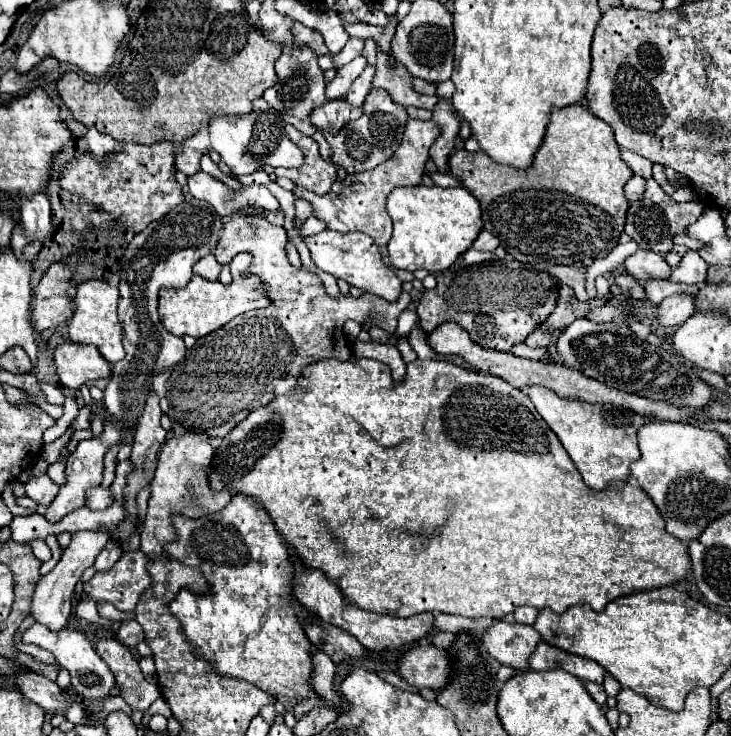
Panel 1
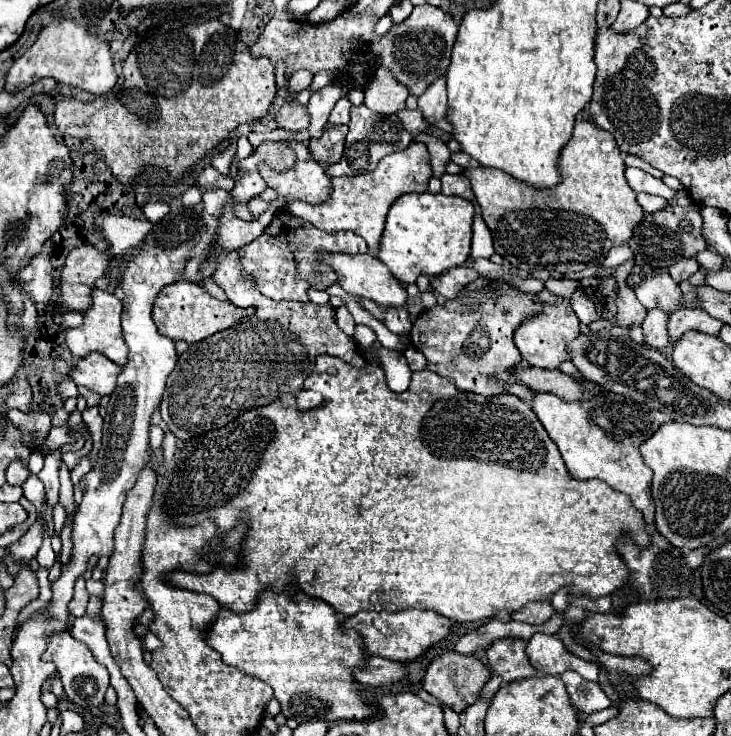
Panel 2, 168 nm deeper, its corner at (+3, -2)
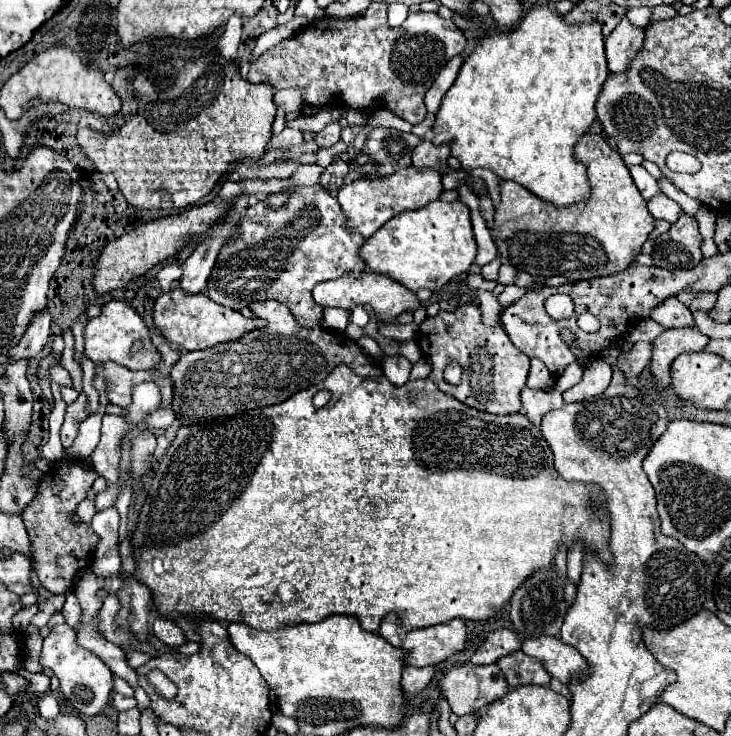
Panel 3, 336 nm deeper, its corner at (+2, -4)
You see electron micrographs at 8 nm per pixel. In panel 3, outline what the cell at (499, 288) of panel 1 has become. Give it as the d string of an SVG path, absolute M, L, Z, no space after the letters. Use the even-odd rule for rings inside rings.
M466 303L458 307L454 313L440 311L436 317L428 317L426 321L420 323L420 335L416 335L414 341L418 343L422 355L430 361L432 365L430 379L438 385L440 391L484 413L492 415L522 413L520 391L526 385L530 359L512 345L506 331L502 331L502 325L486 327L482 323L478 305ZM450 359L456 359L464 369L460 385L454 387L446 383L442 377Z

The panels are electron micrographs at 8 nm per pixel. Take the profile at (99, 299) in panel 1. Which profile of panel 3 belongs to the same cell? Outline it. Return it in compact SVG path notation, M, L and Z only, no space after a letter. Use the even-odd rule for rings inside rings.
M108 301L100 313L100 317L90 319L84 331L84 353L94 361L94 363L106 363L106 361L114 361L118 365L124 365L128 369L154 369L156 365L162 363L162 355L156 349L156 345L152 343L152 335L150 329L146 327L146 323L142 321L142 317L134 311L134 307L130 307L124 301ZM136 341L142 341L142 347L134 353L132 345Z

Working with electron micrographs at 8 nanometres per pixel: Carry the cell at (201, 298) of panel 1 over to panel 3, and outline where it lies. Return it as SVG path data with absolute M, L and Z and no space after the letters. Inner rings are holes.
M174 289L168 293L162 293L154 303L154 323L158 331L166 337L168 343L174 343L186 351L198 351L198 349L210 349L218 343L236 341L242 335L254 331L254 329L266 329L266 321L262 319L246 319L242 313L230 311L222 305L216 305L210 297L198 293L198 295L186 295L182 289Z

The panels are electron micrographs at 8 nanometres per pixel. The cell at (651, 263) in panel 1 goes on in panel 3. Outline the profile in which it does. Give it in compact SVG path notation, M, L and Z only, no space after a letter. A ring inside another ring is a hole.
M666 299L666 303L662 303L662 307L656 307L654 313L650 313L650 317L664 329L694 327L692 313L678 299Z

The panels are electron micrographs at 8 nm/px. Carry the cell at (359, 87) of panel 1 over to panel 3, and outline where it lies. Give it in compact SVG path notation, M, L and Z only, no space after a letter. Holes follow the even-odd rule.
M330 123L326 125L326 129L322 129L320 133L316 133L314 137L318 149L322 147L332 147L336 141L340 141L340 123Z

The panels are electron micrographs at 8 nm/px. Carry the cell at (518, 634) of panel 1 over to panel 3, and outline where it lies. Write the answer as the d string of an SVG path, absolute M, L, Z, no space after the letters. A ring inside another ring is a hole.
M514 651L498 659L496 665L502 669L510 687L520 687L520 685L544 685L546 687L550 683L550 675L546 673L546 669L536 659L530 659L528 655L524 655L522 651Z

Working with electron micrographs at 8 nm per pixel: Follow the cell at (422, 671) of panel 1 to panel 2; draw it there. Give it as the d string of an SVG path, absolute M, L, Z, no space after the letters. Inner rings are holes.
M445 651L441 655L437 655L425 675L423 675L423 689L427 693L431 693L433 697L437 697L439 701L443 701L447 707L451 707L453 711L461 713L465 707L469 707L471 703L475 703L475 699L479 697L483 685L487 683L489 679L489 671L471 655L461 655L461 653L455 653L455 651Z

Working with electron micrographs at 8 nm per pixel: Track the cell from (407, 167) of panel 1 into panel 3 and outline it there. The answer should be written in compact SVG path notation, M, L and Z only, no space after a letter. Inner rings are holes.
M406 167L384 179L372 179L372 181L360 179L360 181L346 183L338 191L338 201L348 217L348 227L352 231L358 231L362 237L370 237L394 215L422 209L430 201L438 199L440 193L442 193L440 175L434 175L434 171L414 171L414 167Z

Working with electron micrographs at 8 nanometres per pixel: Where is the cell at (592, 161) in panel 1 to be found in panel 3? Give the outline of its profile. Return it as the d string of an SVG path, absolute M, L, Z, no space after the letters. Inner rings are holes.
M588 133L582 141L578 141L576 157L588 167L588 181L592 185L590 199L576 203L576 207L556 209L550 203L542 203L534 193L526 191L522 185L514 181L504 181L500 185L502 199L500 199L500 207L494 213L492 235L496 237L496 247L504 265L514 265L530 275L540 275L540 277L564 275L568 279L578 281L578 279L596 279L596 277L620 273L636 261L636 255L640 253L646 237L654 231L656 221L646 209L646 201L642 199L642 195L638 195L620 153L612 149L600 135Z

